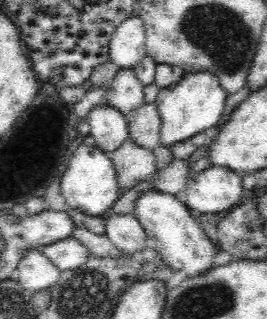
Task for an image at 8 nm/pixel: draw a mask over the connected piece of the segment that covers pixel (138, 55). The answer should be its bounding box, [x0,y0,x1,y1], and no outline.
[109,17,147,68]

